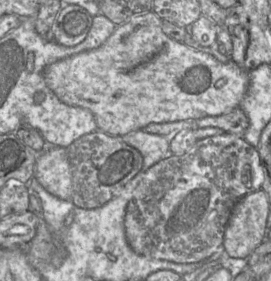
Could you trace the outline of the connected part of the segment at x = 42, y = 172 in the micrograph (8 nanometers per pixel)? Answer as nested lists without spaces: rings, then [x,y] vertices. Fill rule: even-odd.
[[[47,146],[39,153],[34,177],[55,197],[71,200],[72,176],[66,148]]]

